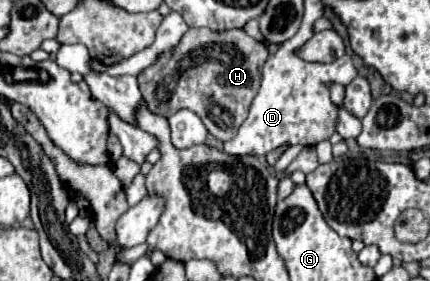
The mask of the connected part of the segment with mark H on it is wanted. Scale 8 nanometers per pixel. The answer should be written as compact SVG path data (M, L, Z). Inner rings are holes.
M188 29L172 53L166 51L158 55L156 63L138 75L138 85L152 113L170 117L180 109L190 109L216 139L228 141L248 117L262 81L262 67L260 41L246 35L244 29Z

